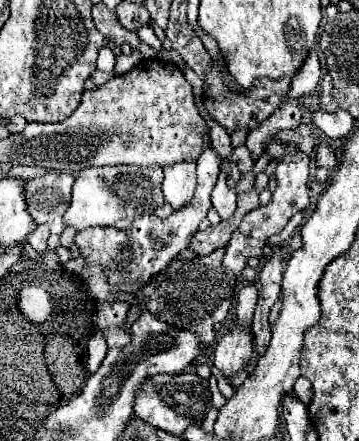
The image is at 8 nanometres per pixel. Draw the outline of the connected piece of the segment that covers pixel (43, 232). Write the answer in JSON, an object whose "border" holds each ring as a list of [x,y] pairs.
{"border":[[[37,226],[37,230],[33,230],[27,238],[27,242],[37,250],[37,252],[45,252],[47,248],[47,238],[49,238],[49,228],[45,226]]]}

